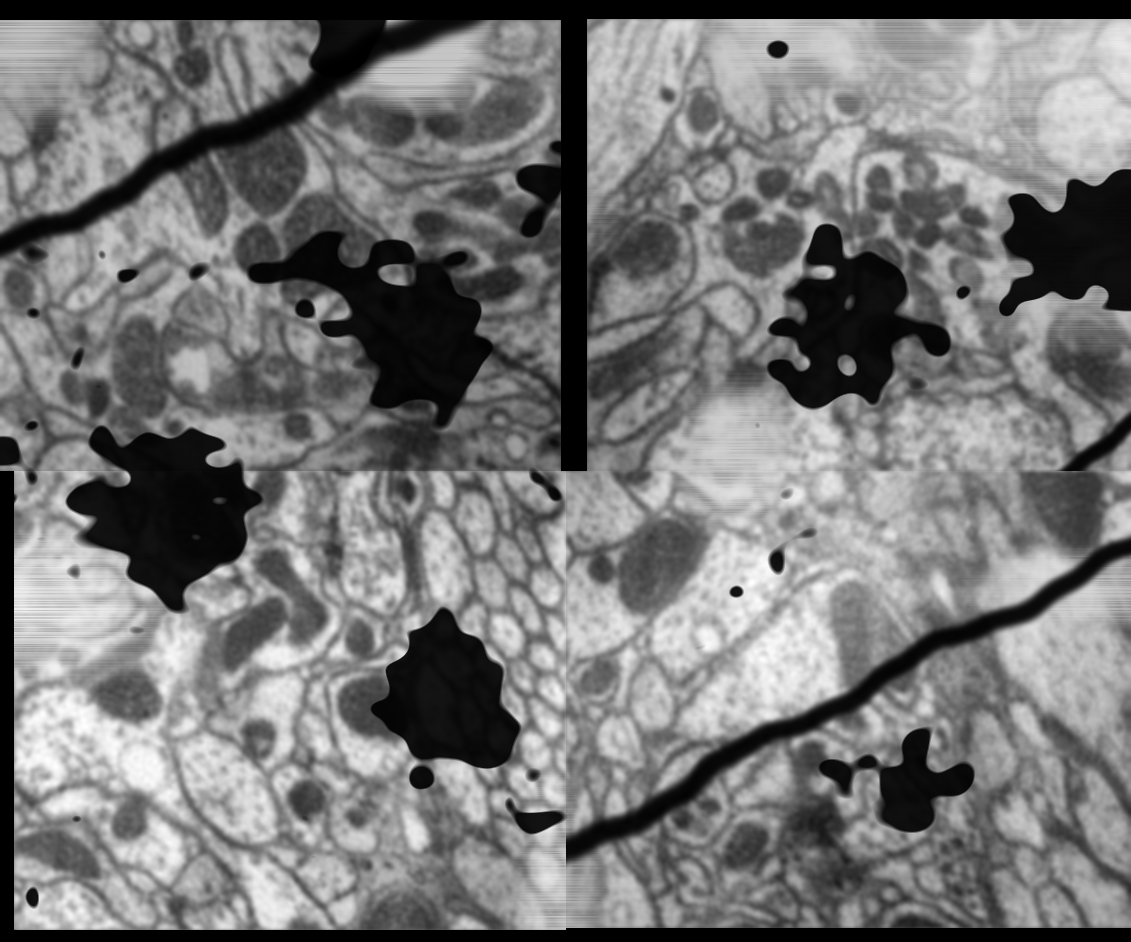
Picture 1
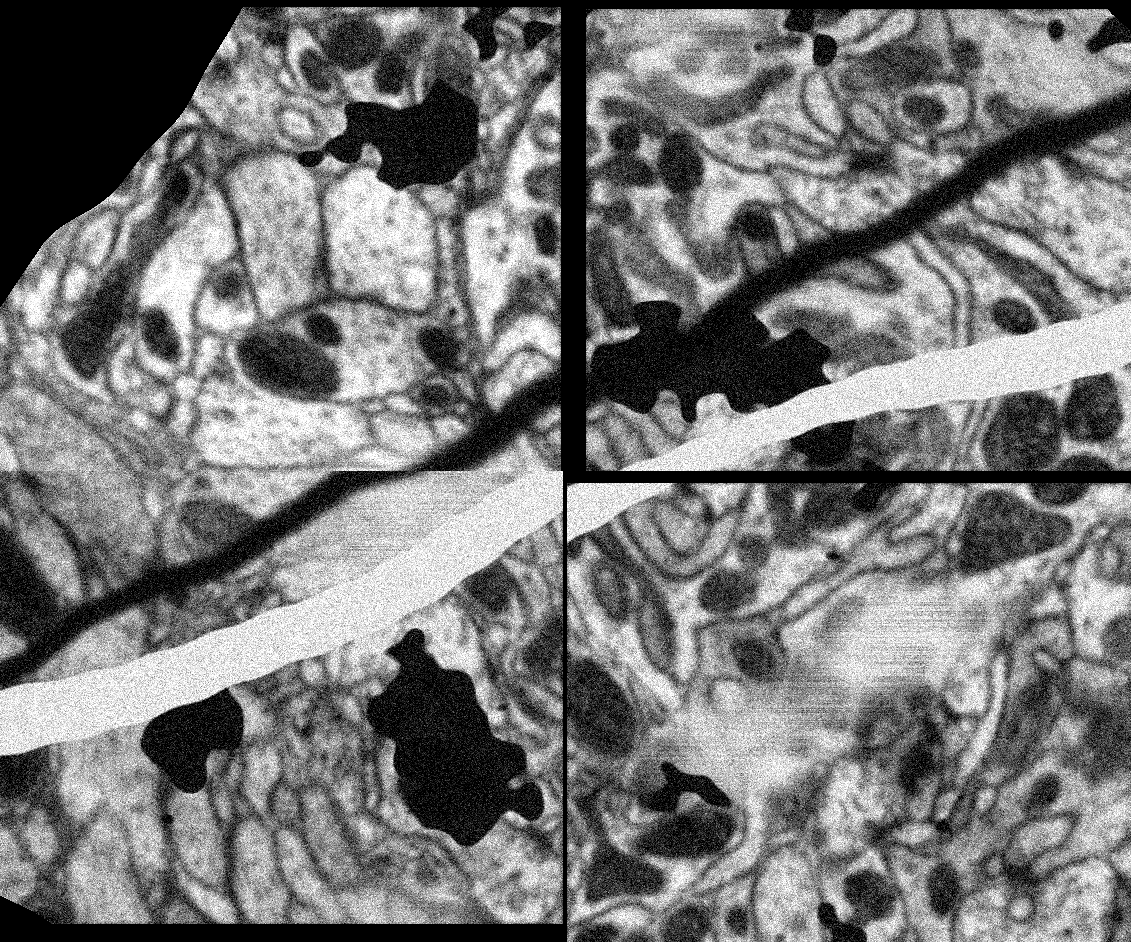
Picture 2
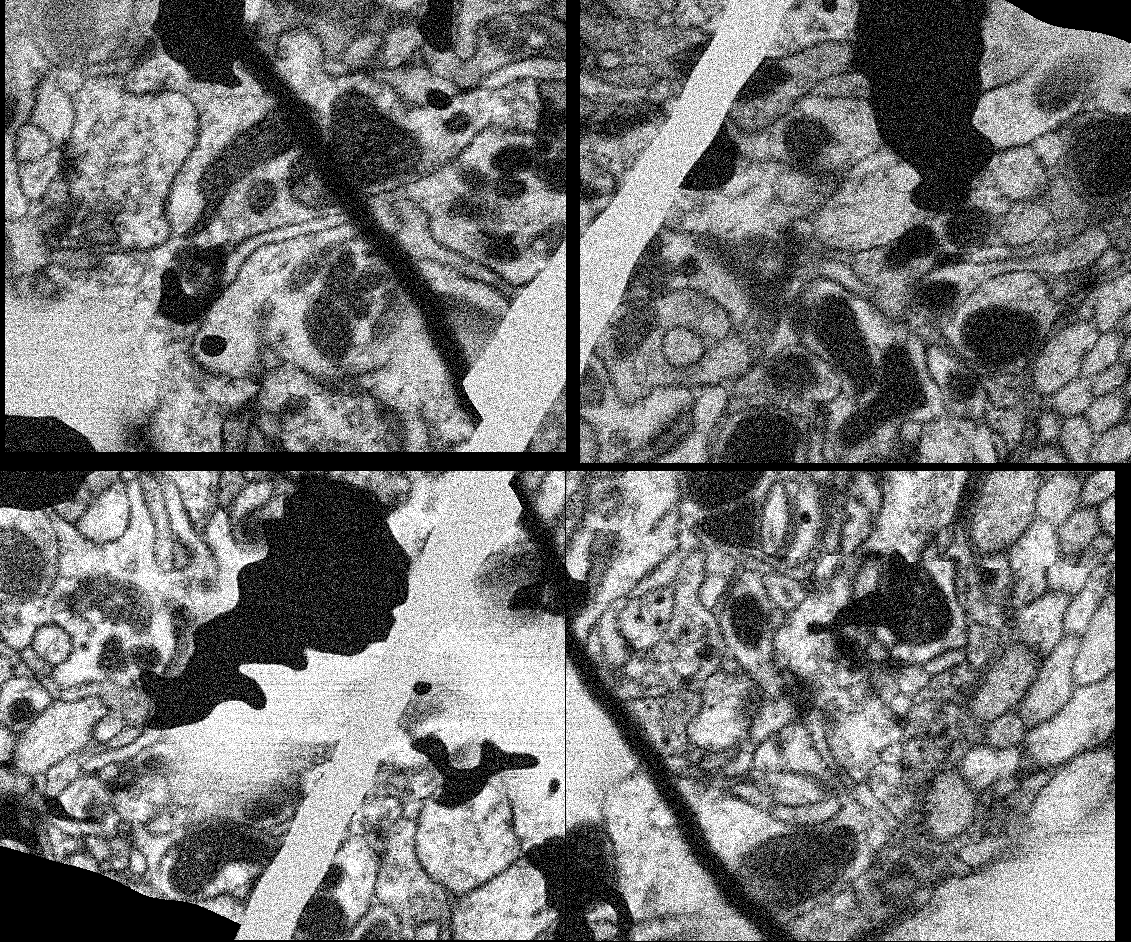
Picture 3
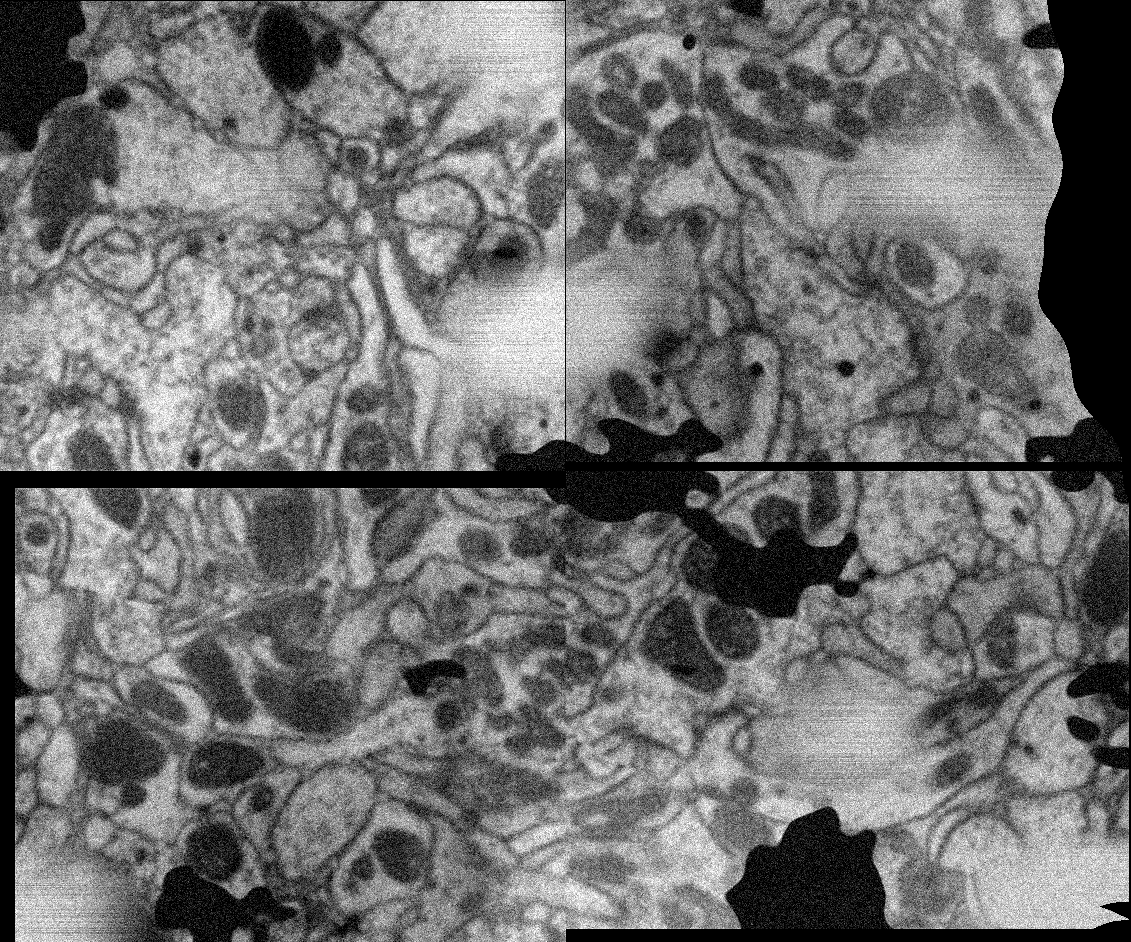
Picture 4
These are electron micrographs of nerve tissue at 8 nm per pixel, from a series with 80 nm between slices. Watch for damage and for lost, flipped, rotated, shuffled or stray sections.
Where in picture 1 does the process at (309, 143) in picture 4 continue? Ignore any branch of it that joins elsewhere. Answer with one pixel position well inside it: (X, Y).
(652, 701)

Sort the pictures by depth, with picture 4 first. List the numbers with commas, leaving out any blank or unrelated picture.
4, 2, 3, 1

